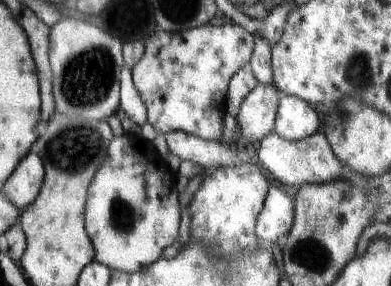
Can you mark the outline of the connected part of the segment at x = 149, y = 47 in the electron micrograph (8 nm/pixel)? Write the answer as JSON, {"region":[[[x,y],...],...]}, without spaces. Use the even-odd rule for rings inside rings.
{"region":[[[209,24],[178,32],[157,29],[157,32],[153,32],[144,41],[143,55],[131,72],[133,85],[147,108],[147,122],[157,130],[158,134],[179,130],[199,139],[219,140],[226,112],[221,114],[221,106],[215,94],[227,95],[231,78],[239,70],[250,69],[254,37],[239,24],[221,24],[221,26]]]}

